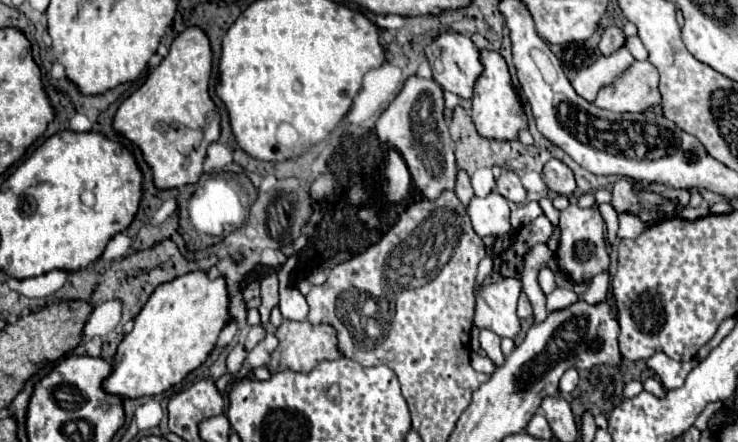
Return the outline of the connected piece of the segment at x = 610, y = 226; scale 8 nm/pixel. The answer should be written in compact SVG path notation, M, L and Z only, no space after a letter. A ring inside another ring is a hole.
M610 203L599 205L599 210L606 223L607 241L613 246L617 243L617 231L619 226L618 215Z

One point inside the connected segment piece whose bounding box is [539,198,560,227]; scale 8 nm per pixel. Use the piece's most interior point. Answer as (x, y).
(550, 211)

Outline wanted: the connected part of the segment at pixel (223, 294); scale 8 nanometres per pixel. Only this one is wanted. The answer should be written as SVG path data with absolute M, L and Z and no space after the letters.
M195 271L187 273L183 277L177 277L169 283L159 285L149 301L143 305L143 309L135 317L133 331L123 337L123 341L117 347L117 353L113 357L113 373L103 381L103 389L109 395L119 395L125 399L137 399L145 395L159 395L173 387L175 383L181 383L187 373L197 369L207 355L213 351L217 335L225 327L229 313L227 313L227 285L223 277L209 279L207 273Z

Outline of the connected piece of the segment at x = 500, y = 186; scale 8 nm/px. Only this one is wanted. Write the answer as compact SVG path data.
M503 169L503 173L497 177L497 191L513 203L523 203L525 201L525 189L521 185L521 179L517 173Z

